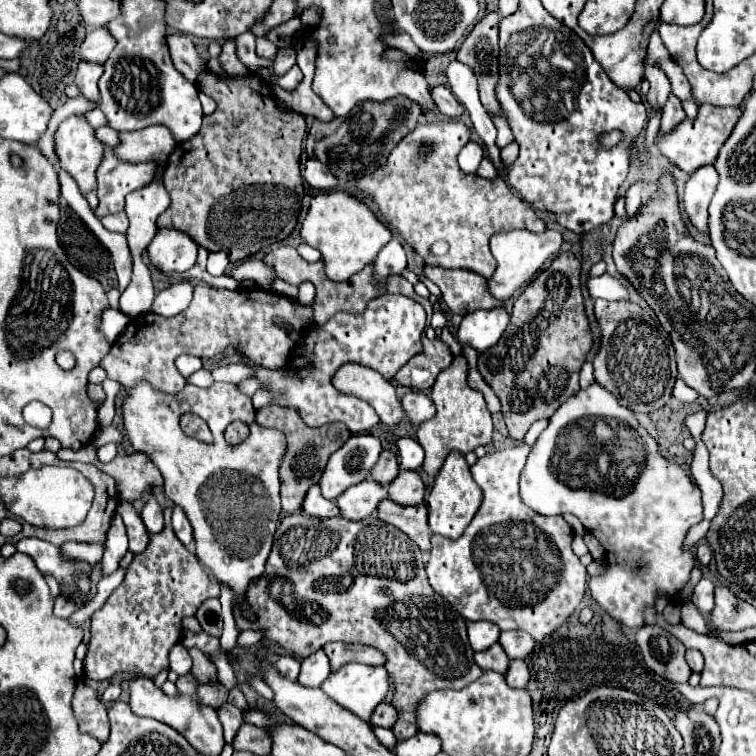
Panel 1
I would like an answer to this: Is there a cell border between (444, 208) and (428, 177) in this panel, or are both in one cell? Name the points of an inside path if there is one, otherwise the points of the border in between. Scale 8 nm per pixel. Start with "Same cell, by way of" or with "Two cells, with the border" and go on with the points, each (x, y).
Same cell, by way of (441, 207)

